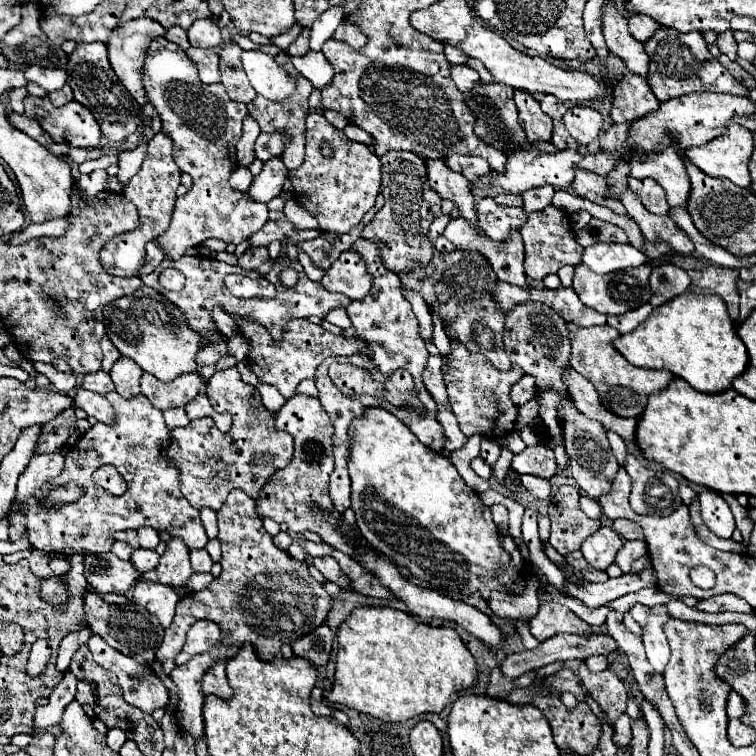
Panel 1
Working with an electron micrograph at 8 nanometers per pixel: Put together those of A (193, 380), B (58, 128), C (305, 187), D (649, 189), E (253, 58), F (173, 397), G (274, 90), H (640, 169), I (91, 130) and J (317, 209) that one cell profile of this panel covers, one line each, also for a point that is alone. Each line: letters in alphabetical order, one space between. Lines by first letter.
A F
B I
C J
D
E G
H

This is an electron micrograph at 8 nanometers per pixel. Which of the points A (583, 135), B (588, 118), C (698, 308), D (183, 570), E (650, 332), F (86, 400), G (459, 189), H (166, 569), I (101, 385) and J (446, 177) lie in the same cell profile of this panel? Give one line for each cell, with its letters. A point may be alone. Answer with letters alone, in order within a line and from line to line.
A B
C E
D H
F
G J
I

